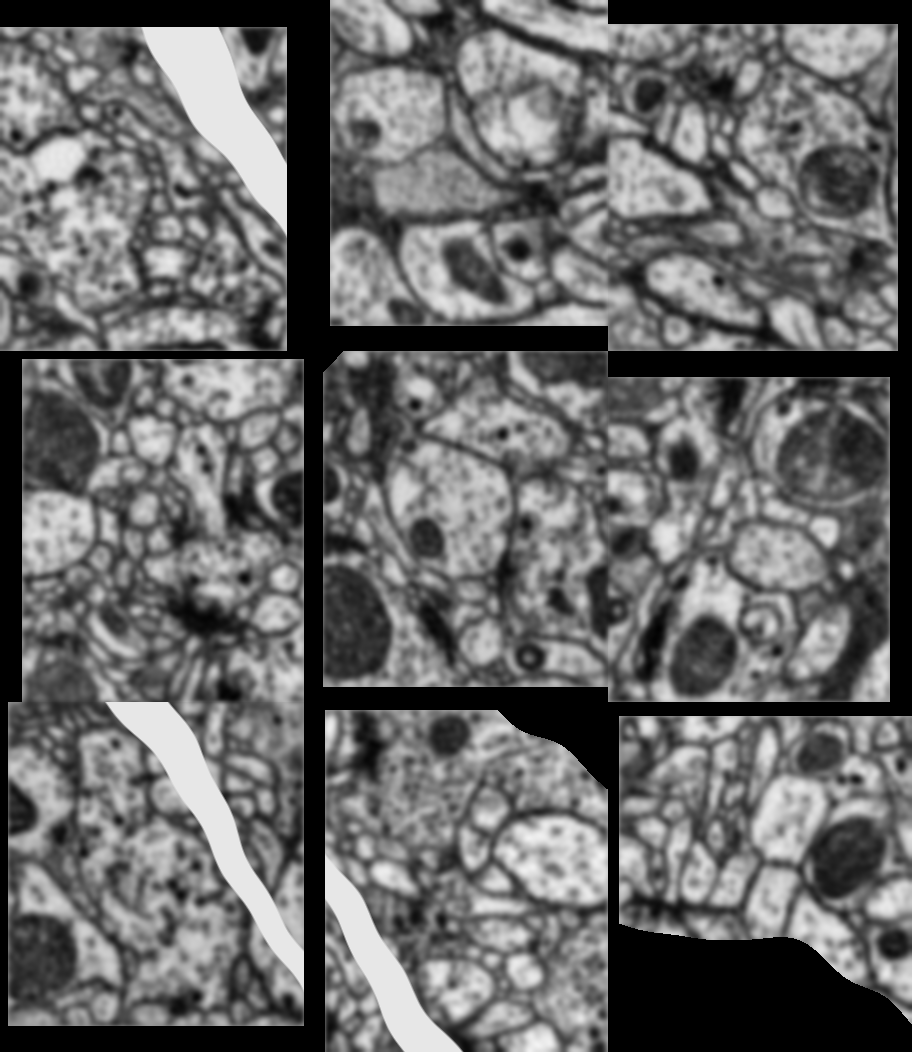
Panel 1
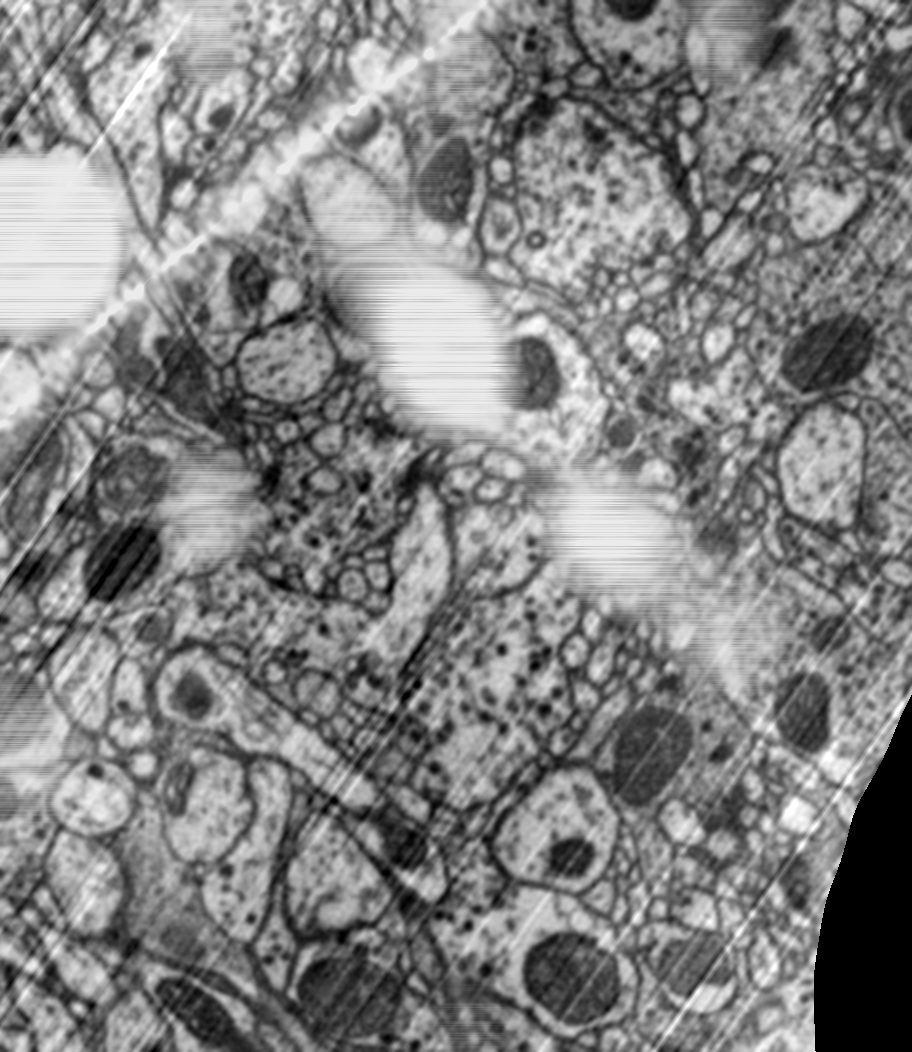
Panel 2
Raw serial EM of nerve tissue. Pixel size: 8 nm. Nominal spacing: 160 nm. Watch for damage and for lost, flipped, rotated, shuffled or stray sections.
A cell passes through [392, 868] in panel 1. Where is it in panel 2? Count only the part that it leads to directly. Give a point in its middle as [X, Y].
[718, 339]

